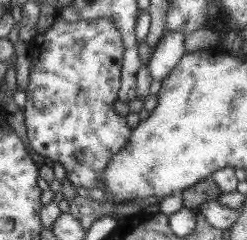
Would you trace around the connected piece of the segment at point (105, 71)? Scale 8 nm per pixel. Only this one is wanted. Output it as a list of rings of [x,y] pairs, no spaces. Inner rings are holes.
[[[55,17],[53,23],[36,40],[42,49],[39,53],[28,53],[29,78],[27,87],[23,89],[26,97],[24,125],[31,148],[51,161],[61,163],[65,178],[75,188],[85,187],[89,190],[97,187],[105,193],[107,201],[123,203],[107,195],[104,183],[105,169],[108,169],[113,154],[128,145],[131,137],[125,121],[121,121],[121,117],[111,109],[113,101],[117,99],[123,62],[124,41],[120,31],[117,31],[114,23],[70,23]],[[83,149],[89,149],[89,153],[93,153],[93,163],[82,163],[80,153]]]

